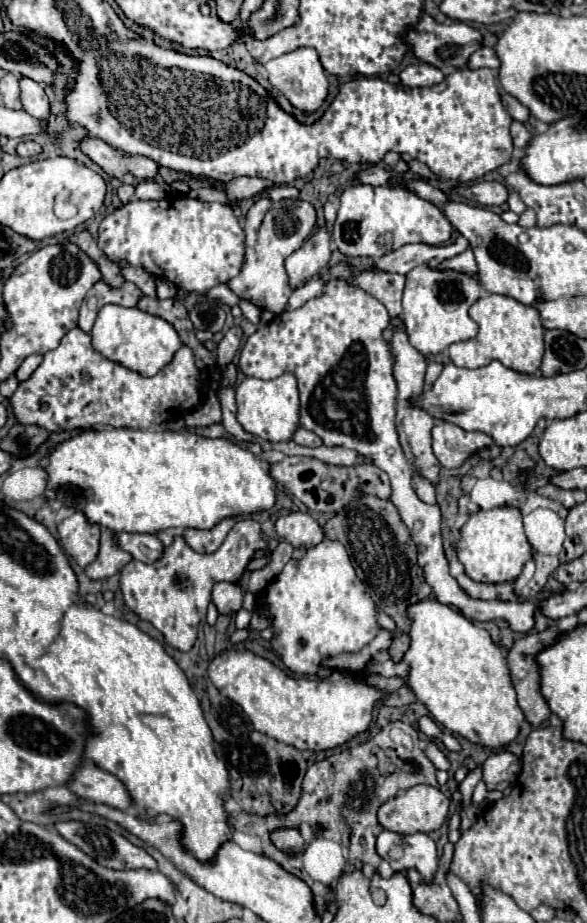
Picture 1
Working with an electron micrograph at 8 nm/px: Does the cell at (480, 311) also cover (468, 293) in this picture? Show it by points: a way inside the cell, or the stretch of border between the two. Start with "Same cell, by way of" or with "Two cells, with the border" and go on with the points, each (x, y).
Two cells, with the border (446, 353), (450, 345), (469, 341), (478, 334), (479, 325), (470, 317), (469, 310), (484, 293)

